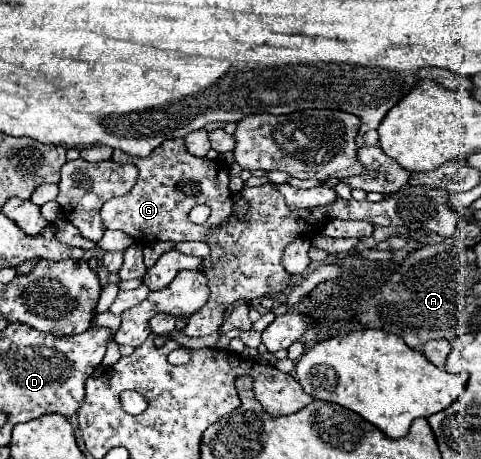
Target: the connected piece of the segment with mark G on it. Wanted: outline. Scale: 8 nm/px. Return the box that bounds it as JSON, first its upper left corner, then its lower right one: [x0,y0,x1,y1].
[101,138,231,246]

